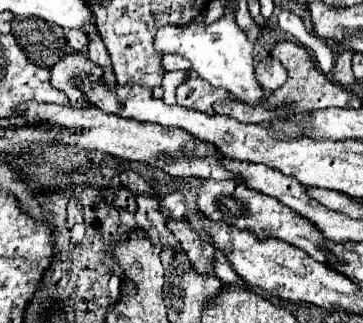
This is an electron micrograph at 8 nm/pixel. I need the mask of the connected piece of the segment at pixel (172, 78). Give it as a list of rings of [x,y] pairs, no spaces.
[[[165,72],[161,86],[163,86],[163,90],[165,90],[163,100],[165,100],[167,104],[173,104],[173,102],[175,102],[175,90],[177,90],[179,84],[185,82],[185,78],[187,78],[185,72]]]

